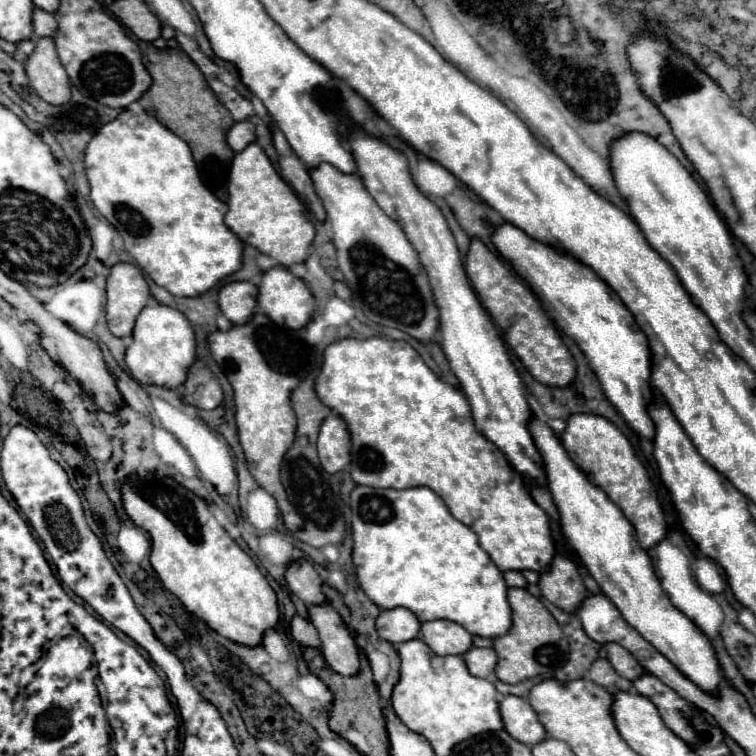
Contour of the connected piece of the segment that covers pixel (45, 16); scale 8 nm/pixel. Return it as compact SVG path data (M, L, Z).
M35 8L33 10L33 38L55 36L55 30L57 30L55 16L45 12L45 10L41 10L41 8Z

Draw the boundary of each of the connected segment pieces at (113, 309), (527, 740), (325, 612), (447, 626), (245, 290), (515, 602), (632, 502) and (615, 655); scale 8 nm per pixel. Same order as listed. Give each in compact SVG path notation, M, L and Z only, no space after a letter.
M127 262L111 266L107 278L107 326L111 334L129 336L137 314L149 302L149 286L137 266Z
M507 694L499 702L499 712L501 720L505 724L505 730L519 742L523 744L537 744L541 742L547 734L545 728L539 724L535 710L525 698Z
M331 604L309 606L309 622L317 628L321 640L321 654L331 670L343 676L357 674L359 670L359 654L357 646L343 624L341 616L333 610Z
M431 620L421 624L421 640L435 654L465 654L471 648L471 634L451 620Z
M227 282L219 290L219 308L233 324L243 324L257 306L255 294L257 286L251 282Z
M509 588L507 598L513 610L513 626L509 628L507 634L493 638L493 650L497 652L499 658L495 668L497 678L507 684L517 684L521 680L547 674L553 668L563 666L569 654L567 638L563 636L563 630L557 624L557 620L543 606L543 602L531 596L525 588Z
M573 414L567 420L567 428L561 436L561 442L571 456L571 460L577 464L577 468L599 486L623 512L623 516L633 524L637 530L639 544L649 550L657 546L665 538L665 516L657 500L657 492L643 468L643 464L637 460L631 442L623 436L623 432L605 420L603 416L593 414Z
M611 642L605 646L605 650L607 650L609 662L613 664L613 668L619 676L623 676L627 680L635 680L643 674L643 668L639 666L639 662L635 662L635 658L623 646Z

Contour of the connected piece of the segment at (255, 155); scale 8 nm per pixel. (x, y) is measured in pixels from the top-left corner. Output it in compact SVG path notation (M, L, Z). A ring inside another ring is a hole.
M255 142L247 146L247 150L237 152L231 162L229 212L225 214L225 224L245 244L255 246L259 252L271 256L285 268L305 262L309 256L309 246L315 238L315 228L309 220L305 204L297 198L293 188L283 182L263 148Z

